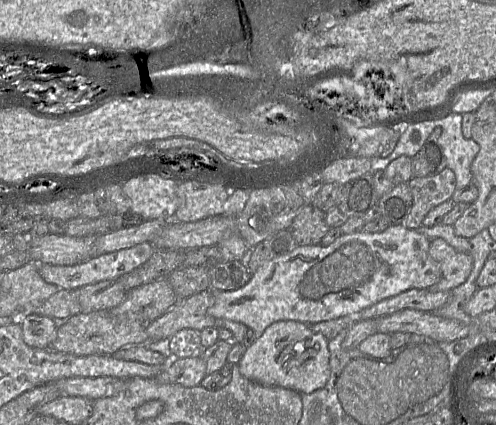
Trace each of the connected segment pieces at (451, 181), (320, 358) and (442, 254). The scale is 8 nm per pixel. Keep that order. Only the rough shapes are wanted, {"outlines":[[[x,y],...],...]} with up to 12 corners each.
{"outlines":[[[455,174],[412,177],[413,204],[404,226],[420,228],[430,210],[451,199]],[[269,325],[238,362],[250,381],[309,394],[330,376],[328,340]],[[442,238],[430,240],[429,255],[441,279],[424,289],[450,291],[471,273],[472,257]]]}

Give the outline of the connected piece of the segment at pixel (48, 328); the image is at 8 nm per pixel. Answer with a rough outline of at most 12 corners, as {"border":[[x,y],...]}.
{"border":[[30,314],[22,319],[24,342],[50,348],[57,323],[51,317]]}

